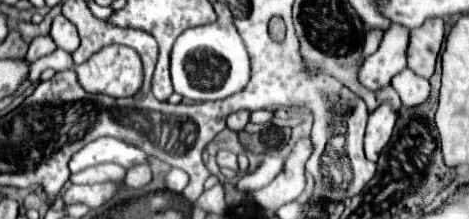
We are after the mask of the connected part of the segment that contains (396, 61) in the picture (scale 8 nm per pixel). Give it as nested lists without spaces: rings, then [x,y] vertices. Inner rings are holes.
[[[392,25],[378,47],[376,53],[366,57],[362,63],[360,81],[368,89],[380,89],[388,85],[394,73],[400,73],[406,67],[406,49],[410,41],[410,29],[404,25]]]

